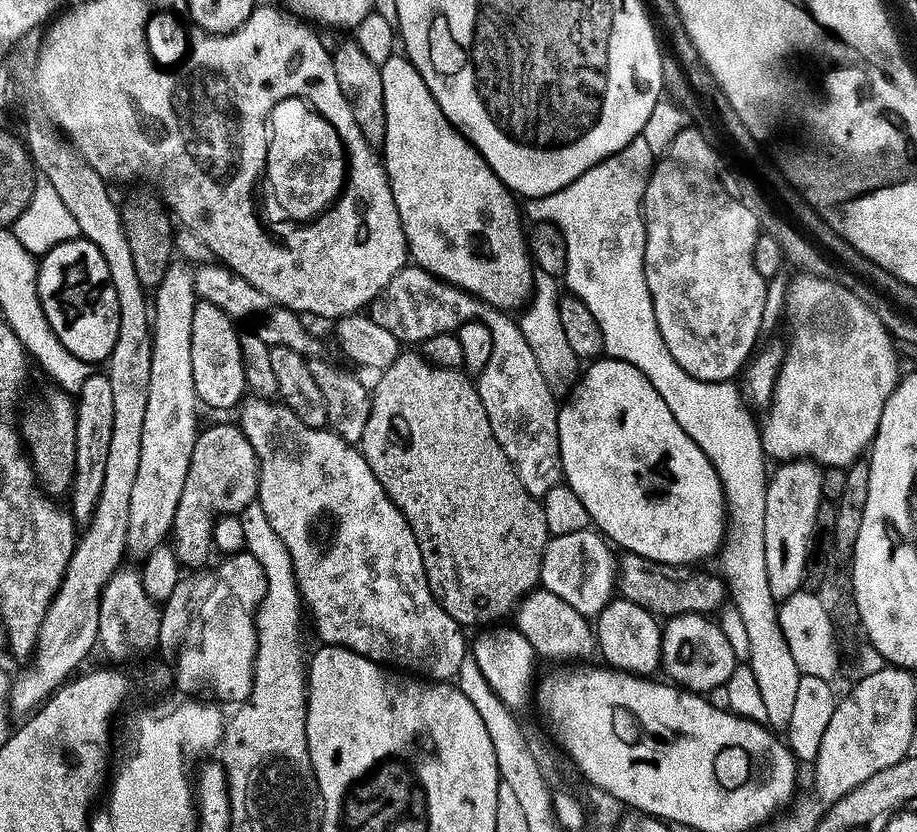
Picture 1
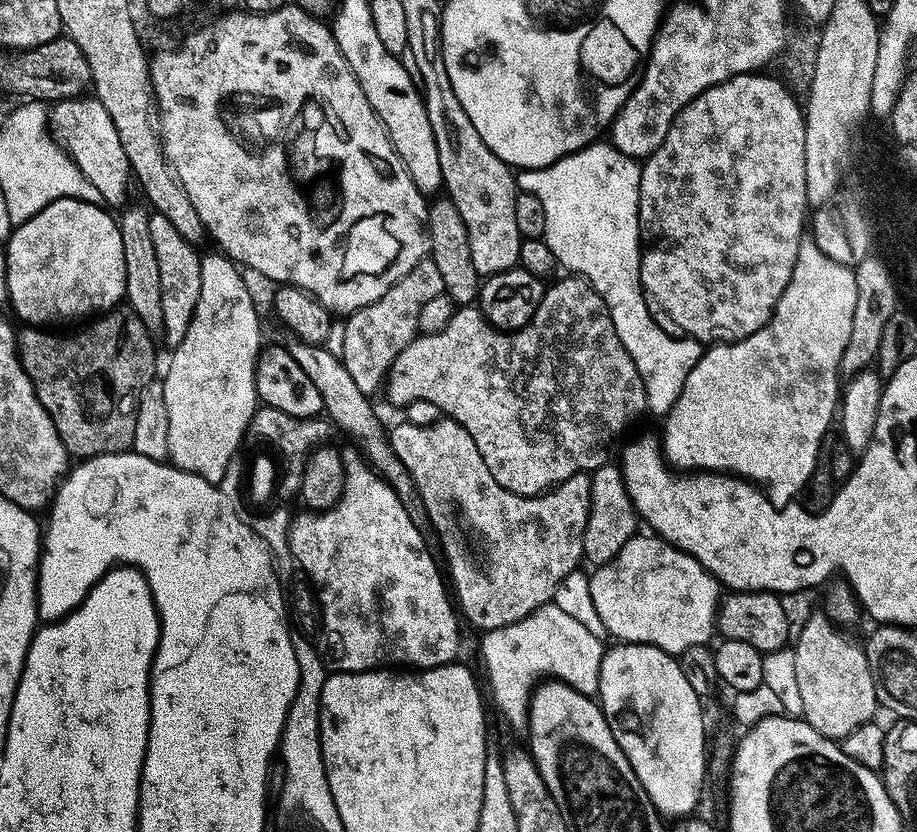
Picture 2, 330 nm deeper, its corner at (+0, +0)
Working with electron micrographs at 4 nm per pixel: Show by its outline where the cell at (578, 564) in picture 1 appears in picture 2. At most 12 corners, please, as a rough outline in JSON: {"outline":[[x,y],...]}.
{"outline":[[637,534],[591,569],[608,636],[681,654],[716,632],[722,585]]}

